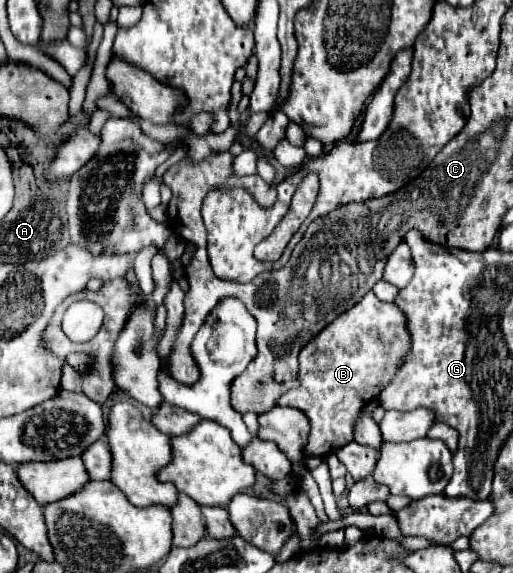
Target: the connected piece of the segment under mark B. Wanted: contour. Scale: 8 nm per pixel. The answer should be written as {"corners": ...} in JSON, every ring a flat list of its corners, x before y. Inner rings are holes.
{"corners":[[373,291,301,349,301,385,281,395,277,405,295,407,307,415,311,425,305,445,307,457,325,457,353,441,353,421,359,411,381,393,381,387,393,379,397,363,407,349,409,335,405,335,405,315,401,315,393,303,379,301]]}

